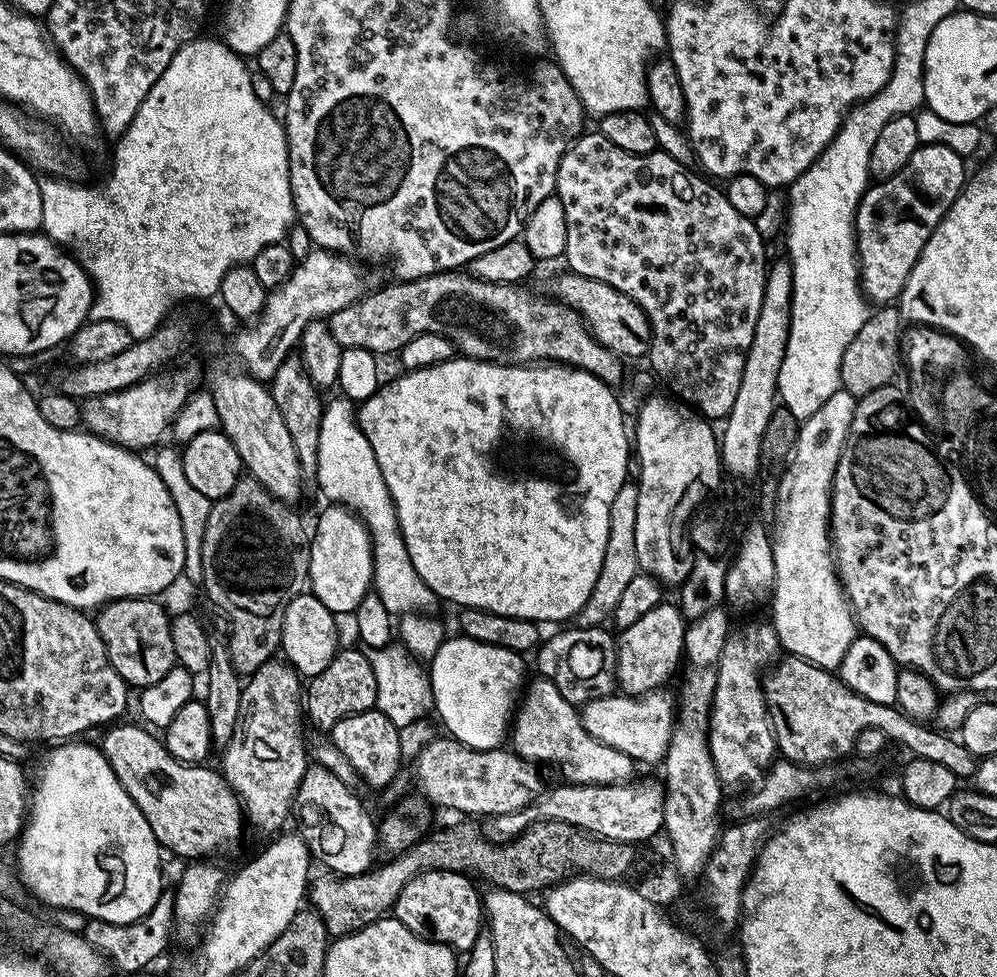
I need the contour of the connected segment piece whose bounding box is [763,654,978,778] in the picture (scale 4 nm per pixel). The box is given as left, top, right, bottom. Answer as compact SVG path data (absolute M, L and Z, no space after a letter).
M788 654L777 659L763 681L768 718L772 722L772 733L776 735L776 746L783 759L806 764L810 768L840 762L847 752L855 749L858 734L873 728L885 732L893 745L901 744L909 752L909 757L938 762L957 778L975 777L977 757L972 756L955 735L914 720L900 711L899 707L862 698L862 694L843 684L835 671L819 668L800 656Z

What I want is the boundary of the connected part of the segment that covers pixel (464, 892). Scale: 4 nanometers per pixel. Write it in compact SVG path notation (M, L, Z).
M424 872L418 878L414 878L402 890L394 909L395 919L406 926L406 930L413 932L415 936L421 936L423 940L445 944L446 947L460 954L467 954L474 946L474 942L482 934L482 925L485 923L484 905L482 903L481 889L476 889L463 872Z

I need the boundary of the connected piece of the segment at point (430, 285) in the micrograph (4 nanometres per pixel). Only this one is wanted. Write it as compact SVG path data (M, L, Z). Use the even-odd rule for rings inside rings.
M464 270L436 272L432 276L392 284L390 288L380 288L377 292L369 291L361 295L360 299L350 306L327 317L328 329L330 334L334 334L334 342L338 342L343 349L367 348L377 354L396 354L402 346L406 346L406 342L418 338L418 334L442 334L442 338L449 340L461 357L470 360L485 360L491 364L555 362L594 374L609 386L621 383L620 375L624 372L623 366L620 365L623 364L621 357L602 347L589 332L579 314L555 298L543 300L542 297L527 292L524 286L486 282Z

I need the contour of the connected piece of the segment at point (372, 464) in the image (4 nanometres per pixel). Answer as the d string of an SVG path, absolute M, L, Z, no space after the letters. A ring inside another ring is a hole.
M347 398L327 401L322 414L322 430L318 430L318 470L315 483L320 484L324 496L336 506L349 508L355 512L366 526L368 537L372 539L372 582L374 593L382 600L386 610L391 614L432 614L437 610L438 598L430 586L418 578L418 570L410 562L410 554L406 550L406 542L402 538L402 530L398 526L398 514L394 510L394 502L390 498L390 490L386 486L386 478L382 478L382 466L378 466L378 458L374 458L374 450L370 442L366 442L366 434L362 434L358 420L358 412L353 401Z

